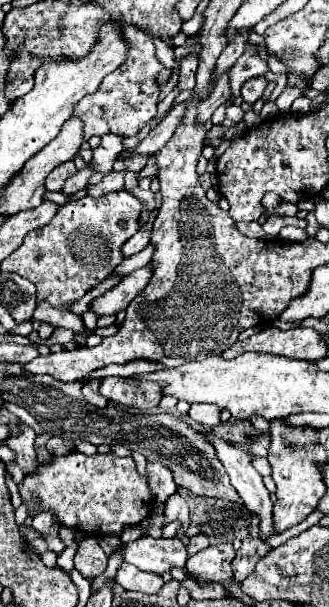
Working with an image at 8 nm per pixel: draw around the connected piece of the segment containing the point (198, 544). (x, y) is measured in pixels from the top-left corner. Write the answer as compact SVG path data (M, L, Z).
M198 534L198 536L190 538L190 542L188 542L186 550L188 551L188 556L190 557L196 554L196 552L200 552L200 550L206 550L208 546L210 546L210 542L208 542L208 536L206 536L206 534Z

